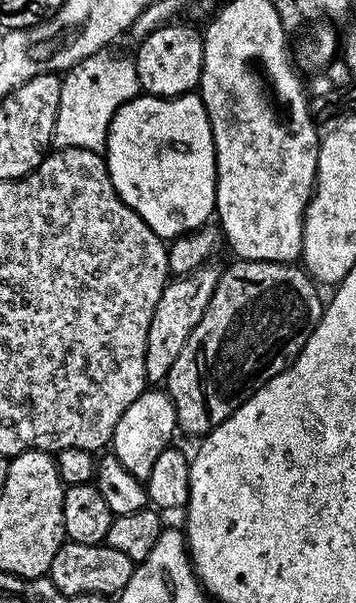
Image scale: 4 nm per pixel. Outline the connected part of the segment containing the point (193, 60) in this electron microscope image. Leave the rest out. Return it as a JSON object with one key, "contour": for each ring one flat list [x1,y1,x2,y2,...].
{"contour":[[169,22,155,28,145,40,139,41,134,59,140,87,149,96,182,96,191,93,200,83,204,61,204,38,199,31]]}

